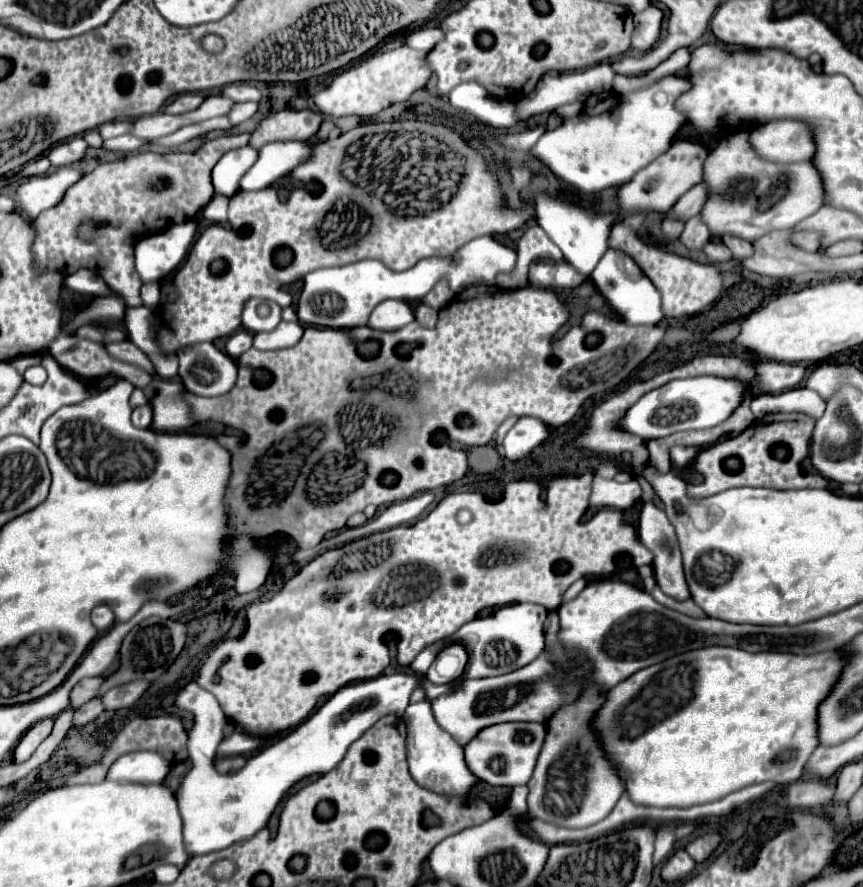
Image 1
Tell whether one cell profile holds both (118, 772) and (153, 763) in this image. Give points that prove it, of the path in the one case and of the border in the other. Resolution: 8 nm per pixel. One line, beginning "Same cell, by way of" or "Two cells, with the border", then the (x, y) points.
Same cell, by way of (135, 765)

